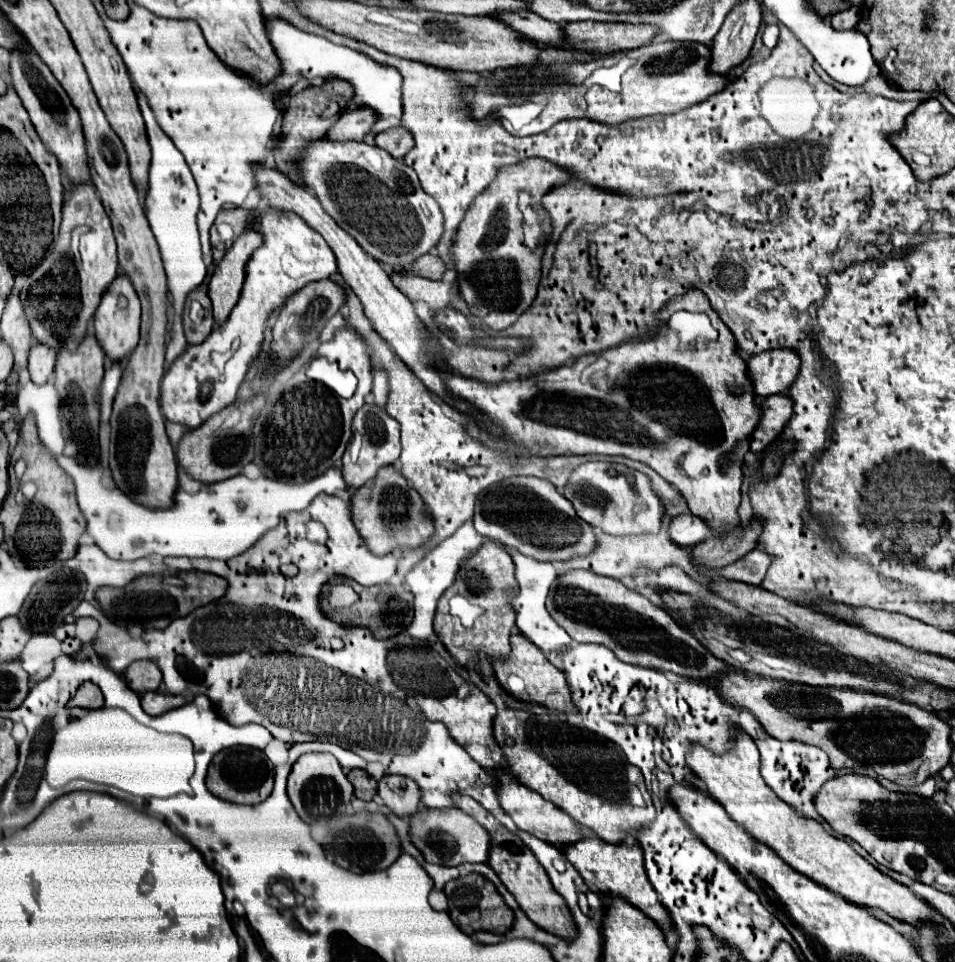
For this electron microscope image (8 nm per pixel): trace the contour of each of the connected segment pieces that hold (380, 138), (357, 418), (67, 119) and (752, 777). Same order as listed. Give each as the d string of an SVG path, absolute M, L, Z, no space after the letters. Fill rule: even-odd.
M394 127L394 129L386 129L386 131L378 133L374 143L380 149L388 151L392 157L402 159L408 153L408 149L412 149L412 135L402 127Z
M366 403L366 405L354 415L352 429L354 429L356 437L362 441L362 447L360 447L356 459L352 459L350 449L346 449L342 473L344 473L346 483L348 483L352 489L356 489L356 487L364 485L366 481L370 481L380 467L390 465L390 463L394 463L394 461L400 457L400 425L398 425L398 421L392 419L382 407L378 407L378 405L374 405L374 403Z
M28 49L26 53L14 53L10 63L10 75L12 75L12 85L18 97L22 99L26 111L30 113L30 119L38 135L42 137L46 147L56 155L58 163L68 173L68 179L72 181L72 177L90 177L80 117L72 107L72 101L68 101L64 89L60 89L56 77L52 77L50 69L44 65L44 61L32 49Z
M738 733L732 753L720 757L696 745L688 753L686 763L704 781L706 791L726 809L726 813L736 823L740 823L754 839L774 849L798 873L806 875L818 885L824 885L830 891L840 893L850 903L882 909L884 913L888 913L890 917L902 923L916 927L920 925L920 921L922 923L934 921L930 905L918 893L882 875L876 867L872 867L866 859L862 859L844 839L836 839L834 835L826 833L818 821L800 817L790 805L780 801L772 793L772 789L768 789L768 785L764 783L760 775L758 749L754 741L746 737L746 733Z

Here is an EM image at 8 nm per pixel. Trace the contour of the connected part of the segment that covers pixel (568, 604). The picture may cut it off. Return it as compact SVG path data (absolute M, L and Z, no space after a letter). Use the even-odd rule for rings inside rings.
M584 569L560 575L552 583L546 609L576 643L604 645L624 663L672 671L688 679L712 677L712 673L728 671L726 663L702 649L700 643L680 629L662 607L652 605L646 597L626 589L616 579Z

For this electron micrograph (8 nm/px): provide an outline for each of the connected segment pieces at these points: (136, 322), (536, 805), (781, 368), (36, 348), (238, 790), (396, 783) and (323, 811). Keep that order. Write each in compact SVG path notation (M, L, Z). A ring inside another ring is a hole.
M120 273L104 291L102 301L94 313L94 329L96 329L96 337L106 353L106 357L110 361L126 361L128 355L132 353L132 349L138 345L138 335L140 335L140 299L132 287L132 283L128 281L128 277L124 273ZM126 297L128 299L128 307L120 309L118 307L118 299Z
M498 769L498 785L500 785L500 793L498 793L500 805L512 817L512 821L516 823L518 829L528 831L534 837L538 837L550 845L556 845L558 849L574 845L576 841L582 839L582 829L572 817L568 817L562 809L552 805L550 801L542 799L538 793L532 793L532 789L518 783L506 769Z
M788 349L764 351L746 361L746 375L756 397L784 395L796 377L796 369L800 369L800 359Z
M32 343L30 355L28 355L28 371L34 383L46 383L52 373L54 373L54 363L56 363L56 351L42 345L42 343Z
M228 749L220 751L208 769L206 777L206 787L220 799L230 801L230 803L242 803L242 805L256 805L262 803L274 785L274 767L268 761L268 757L262 751L254 751L252 755L238 755L238 751L232 751L232 757L228 761Z
M386 775L378 783L378 795L382 797L384 805L400 815L400 817L410 817L418 811L420 807L420 787L402 775Z
M308 753L302 755L294 765L288 775L288 785L286 793L290 803L294 805L296 813L300 819L308 825L322 821L322 819L332 819L338 815L344 815L346 809L350 807L352 799L352 783L344 775L338 759L330 753Z

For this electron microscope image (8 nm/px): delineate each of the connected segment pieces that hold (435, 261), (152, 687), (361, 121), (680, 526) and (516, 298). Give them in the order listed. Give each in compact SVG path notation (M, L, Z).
M428 253L428 255L420 257L418 261L414 261L408 273L420 275L420 277L426 277L426 279L432 279L432 281L440 281L444 271L446 271L446 267L444 267L442 259L436 253Z
M134 661L126 673L124 673L126 685L138 693L144 695L148 691L158 691L160 685L160 669L152 665L152 661Z
M354 109L352 113L342 113L340 119L326 131L328 141L362 141L370 127L376 123L368 109Z
M682 513L682 515L674 517L668 531L670 531L670 539L678 547L686 547L686 549L712 535L712 531L708 529L708 525L702 519L692 517L688 513Z
M524 159L516 165L500 169L496 179L472 201L468 213L464 215L450 253L454 253L462 297L466 299L470 311L490 329L504 331L510 327L532 305L540 281L542 247L532 253L526 245L522 245L522 213L516 207L518 193L526 189L534 207L538 207L540 197L548 193L554 183L566 183L568 179L568 173L556 169L556 165L544 159Z

